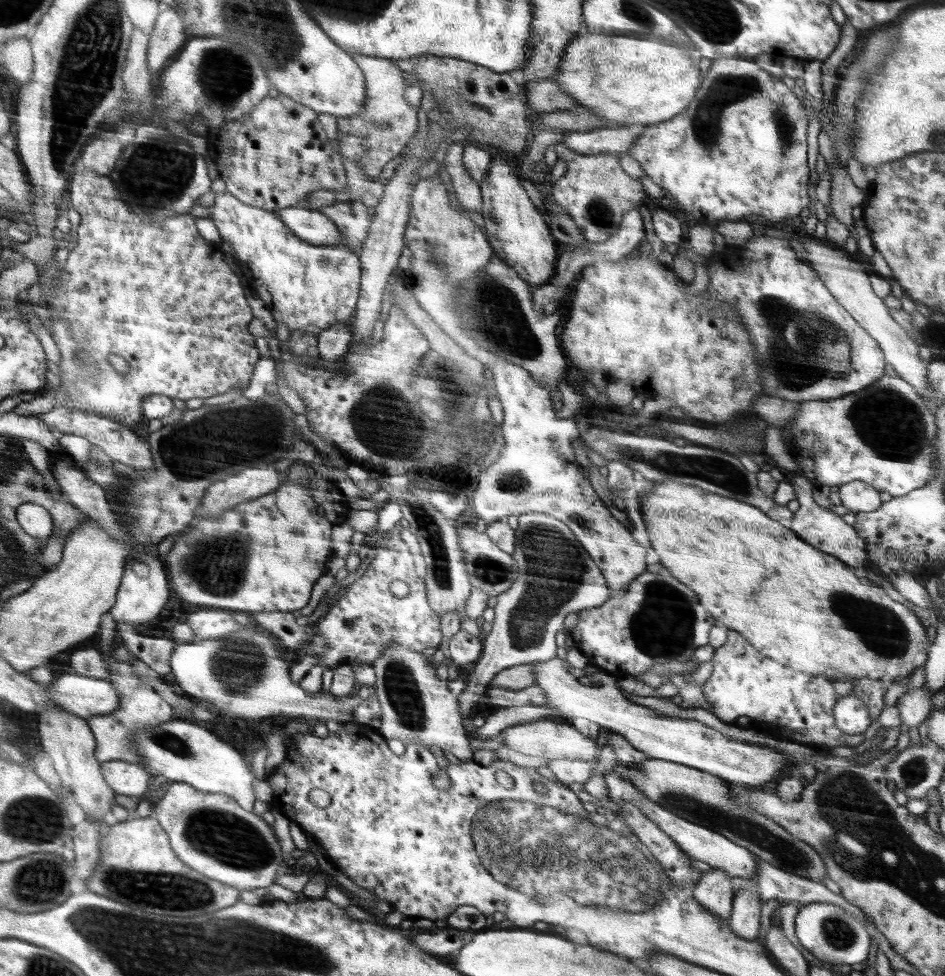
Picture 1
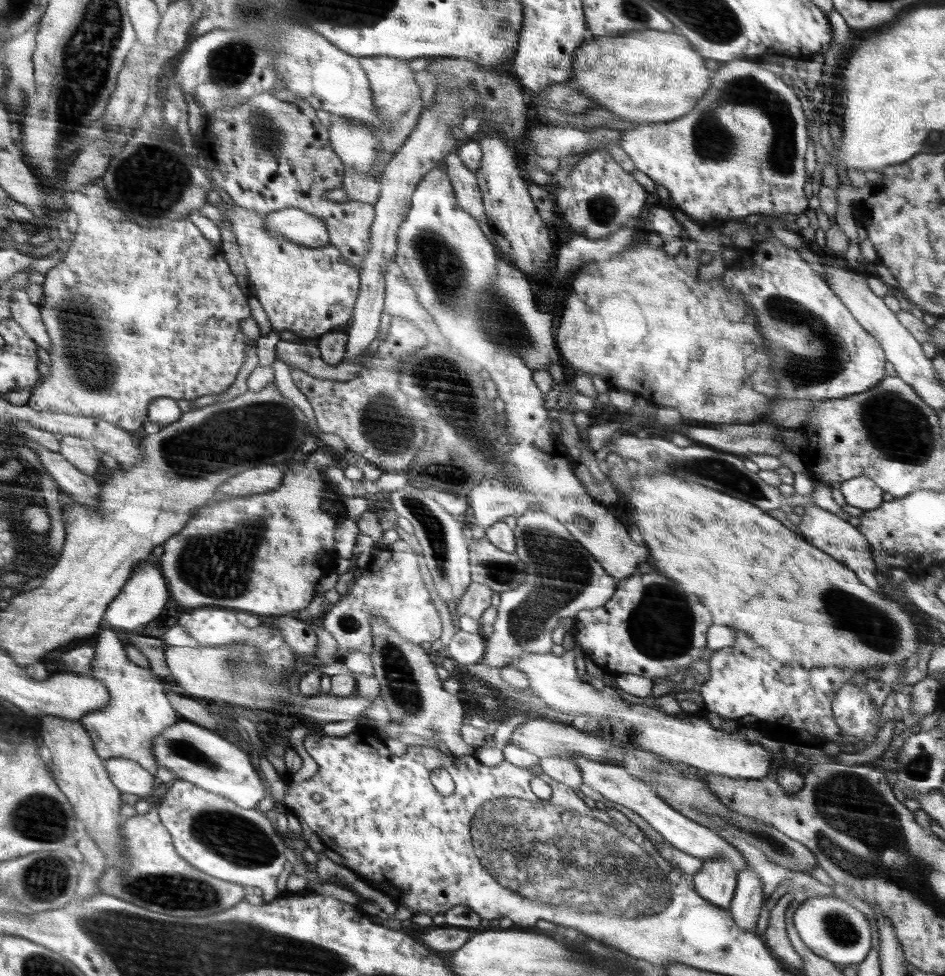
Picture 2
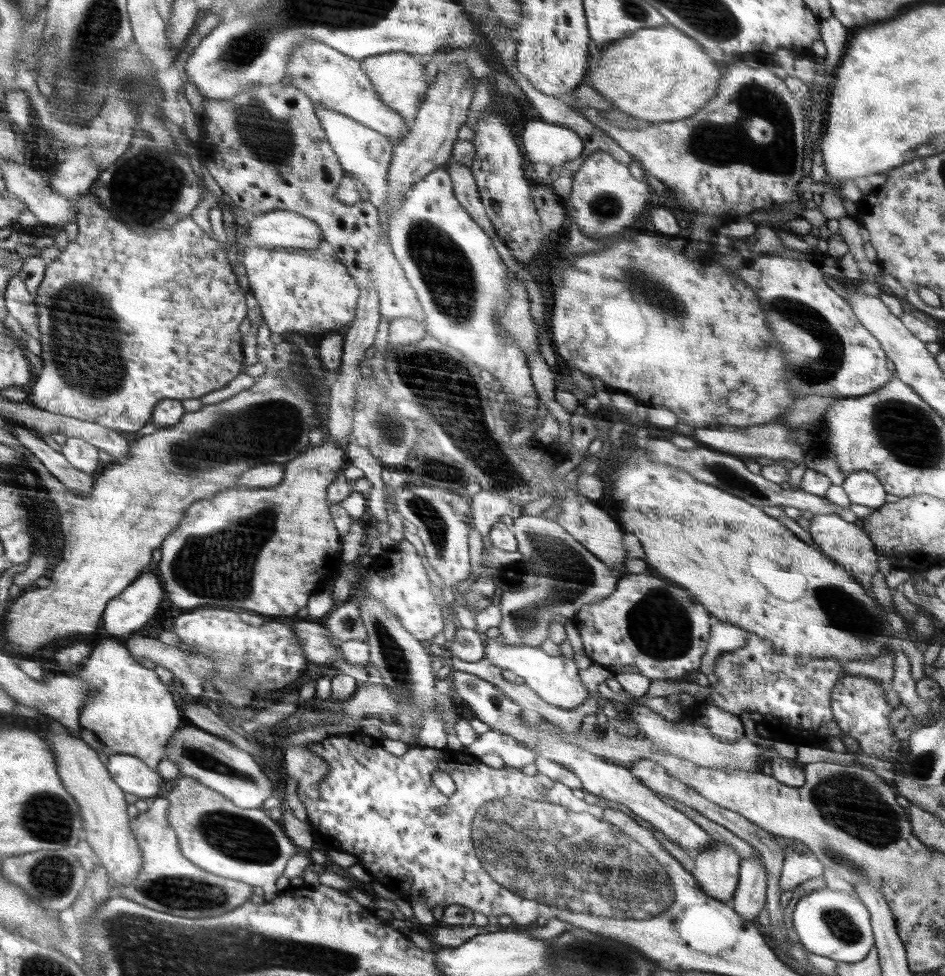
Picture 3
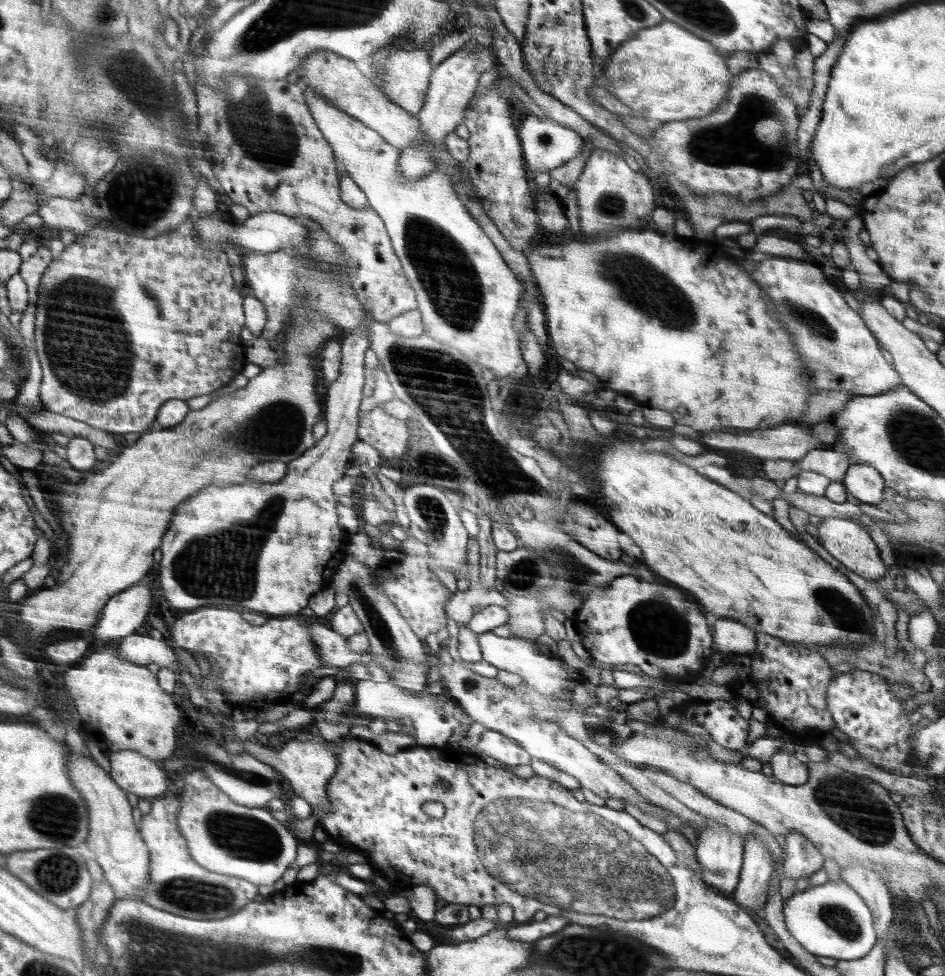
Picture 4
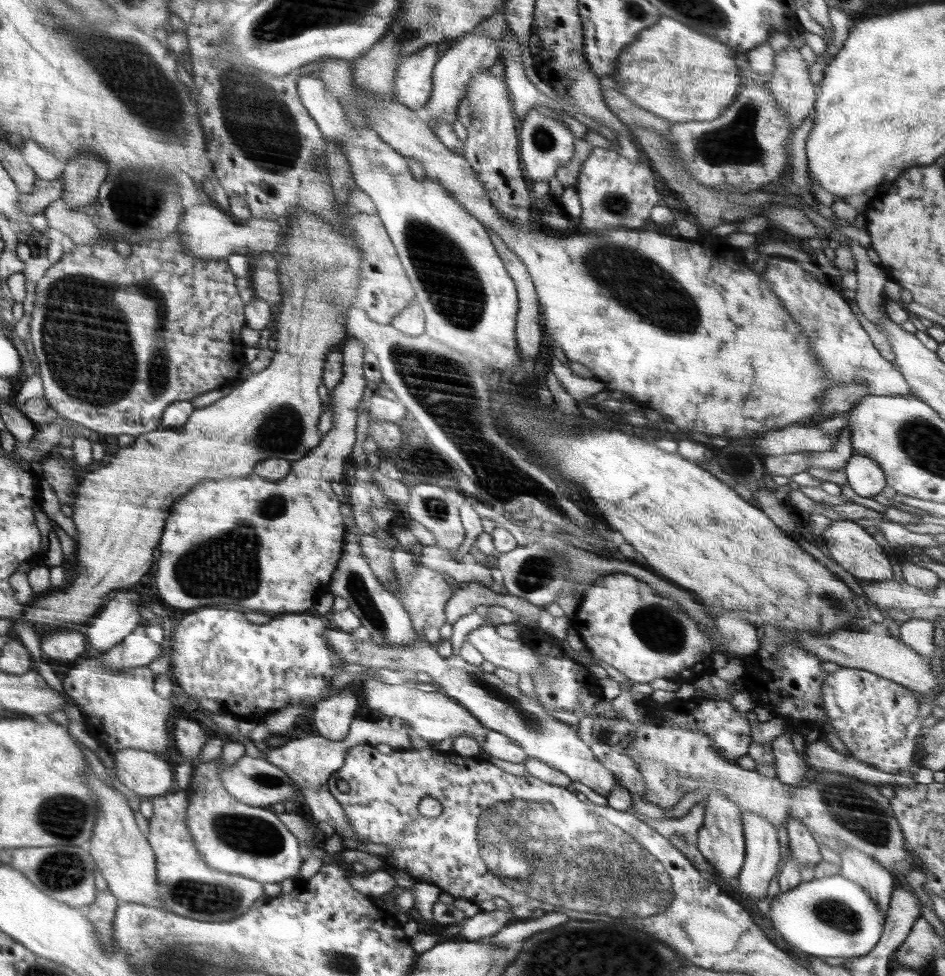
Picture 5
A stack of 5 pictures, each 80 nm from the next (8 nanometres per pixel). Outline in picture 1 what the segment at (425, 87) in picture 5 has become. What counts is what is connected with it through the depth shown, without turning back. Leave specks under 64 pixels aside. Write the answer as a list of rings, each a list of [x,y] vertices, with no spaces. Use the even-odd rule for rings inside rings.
[[[356,53],[352,54],[352,57],[356,60],[358,67],[365,73],[368,92],[361,113],[350,117],[337,117],[337,139],[342,139],[346,135],[358,135],[358,137],[366,139],[365,153],[361,156],[361,159],[357,160],[357,164],[363,170],[365,176],[370,179],[378,179],[382,170],[386,170],[386,166],[390,166],[390,160],[396,158],[402,152],[402,148],[406,146],[410,136],[416,132],[418,116],[416,116],[416,110],[412,110],[406,104],[406,100],[402,98],[402,92],[404,92],[408,82],[404,84],[402,72],[392,64],[392,60]]]

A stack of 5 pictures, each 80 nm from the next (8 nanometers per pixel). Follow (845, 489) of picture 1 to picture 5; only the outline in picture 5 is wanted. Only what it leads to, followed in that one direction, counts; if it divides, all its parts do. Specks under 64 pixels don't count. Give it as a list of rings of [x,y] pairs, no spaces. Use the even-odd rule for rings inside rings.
[[[853,454],[845,464],[848,486],[860,497],[869,498],[880,494],[887,486],[881,466],[863,454]]]

